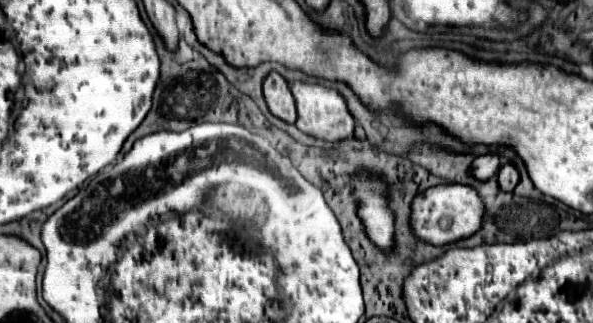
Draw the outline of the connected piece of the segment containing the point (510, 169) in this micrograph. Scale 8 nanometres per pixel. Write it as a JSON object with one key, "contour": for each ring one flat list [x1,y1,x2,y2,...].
{"contour":[[507,163,499,169,499,185,503,191,513,191,515,185,519,183,519,171,513,163]]}

